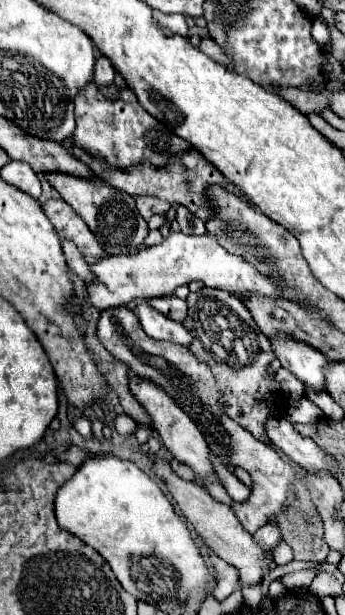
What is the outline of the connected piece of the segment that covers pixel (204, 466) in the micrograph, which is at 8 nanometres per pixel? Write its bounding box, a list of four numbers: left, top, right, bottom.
[128,381,214,485]

